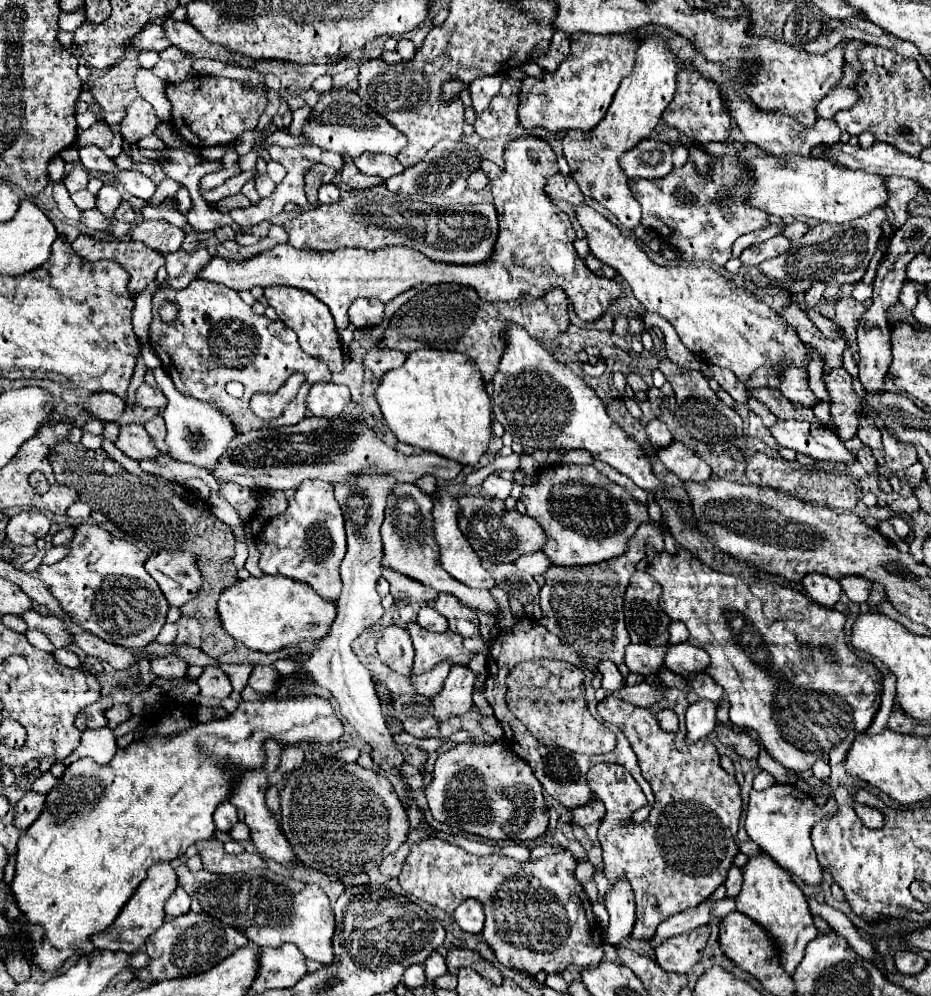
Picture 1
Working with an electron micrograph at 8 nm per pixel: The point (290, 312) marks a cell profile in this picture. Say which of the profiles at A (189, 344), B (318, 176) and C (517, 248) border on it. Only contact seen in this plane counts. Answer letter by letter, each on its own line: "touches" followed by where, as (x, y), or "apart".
A: touches (301, 346)
B: apart
C: touches (311, 293)

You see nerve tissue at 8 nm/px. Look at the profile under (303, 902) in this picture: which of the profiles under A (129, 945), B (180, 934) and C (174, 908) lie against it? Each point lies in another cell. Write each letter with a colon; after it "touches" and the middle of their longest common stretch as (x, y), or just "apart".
A: touches (177, 877)
B: touches (235, 929)
C: touches (187, 893)

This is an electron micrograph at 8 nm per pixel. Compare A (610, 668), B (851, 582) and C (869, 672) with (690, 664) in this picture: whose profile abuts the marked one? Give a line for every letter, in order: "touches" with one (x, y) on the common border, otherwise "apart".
A: apart
B: apart
C: touches (701, 649)

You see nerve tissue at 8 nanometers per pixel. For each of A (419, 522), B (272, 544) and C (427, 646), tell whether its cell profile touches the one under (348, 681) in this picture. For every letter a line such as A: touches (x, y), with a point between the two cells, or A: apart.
A: touches (381, 524)
B: touches (346, 541)
C: apart

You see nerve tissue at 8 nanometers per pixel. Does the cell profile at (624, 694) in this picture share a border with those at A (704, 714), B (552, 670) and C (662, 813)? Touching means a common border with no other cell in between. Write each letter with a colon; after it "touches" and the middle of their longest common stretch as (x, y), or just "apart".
A: apart
B: apart
C: touches (637, 705)

